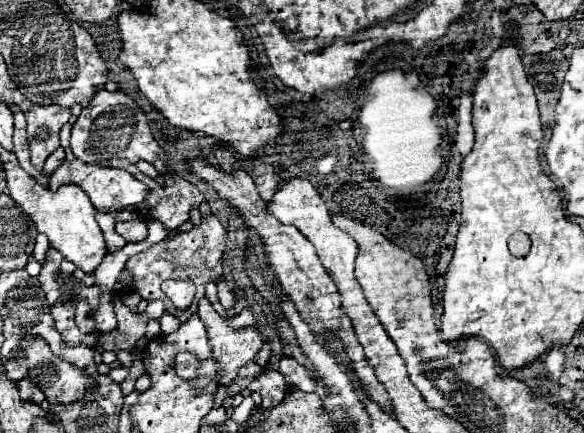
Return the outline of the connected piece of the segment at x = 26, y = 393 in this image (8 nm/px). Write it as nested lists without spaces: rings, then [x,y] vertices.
[[[25,376],[25,378],[19,382],[19,386],[21,386],[21,400],[31,400],[31,402],[35,402],[35,404],[41,404],[41,402],[45,400],[45,394],[31,382],[29,376]]]

